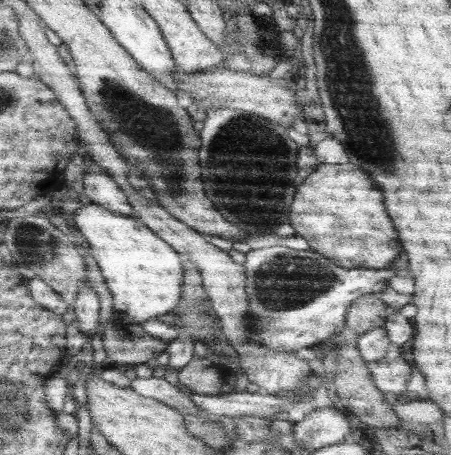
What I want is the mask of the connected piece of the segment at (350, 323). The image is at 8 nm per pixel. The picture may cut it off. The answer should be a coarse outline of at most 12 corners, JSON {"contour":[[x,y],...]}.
{"contour":[[366,295],[349,305],[345,327],[359,336],[391,312]]}

